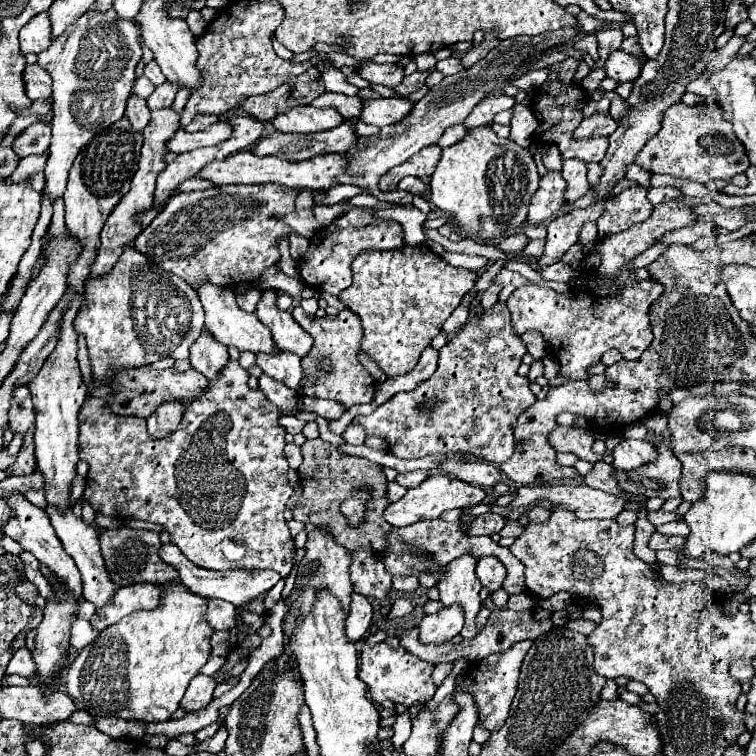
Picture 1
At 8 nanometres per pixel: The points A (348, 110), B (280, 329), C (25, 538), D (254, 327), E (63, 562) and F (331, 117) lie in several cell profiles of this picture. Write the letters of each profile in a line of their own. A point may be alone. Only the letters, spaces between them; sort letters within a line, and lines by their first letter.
A
B
C E
D
F

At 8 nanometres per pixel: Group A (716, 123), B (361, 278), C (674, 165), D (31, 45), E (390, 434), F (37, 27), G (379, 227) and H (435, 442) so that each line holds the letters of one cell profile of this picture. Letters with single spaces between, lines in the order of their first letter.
A C
B
D F
E H
G

